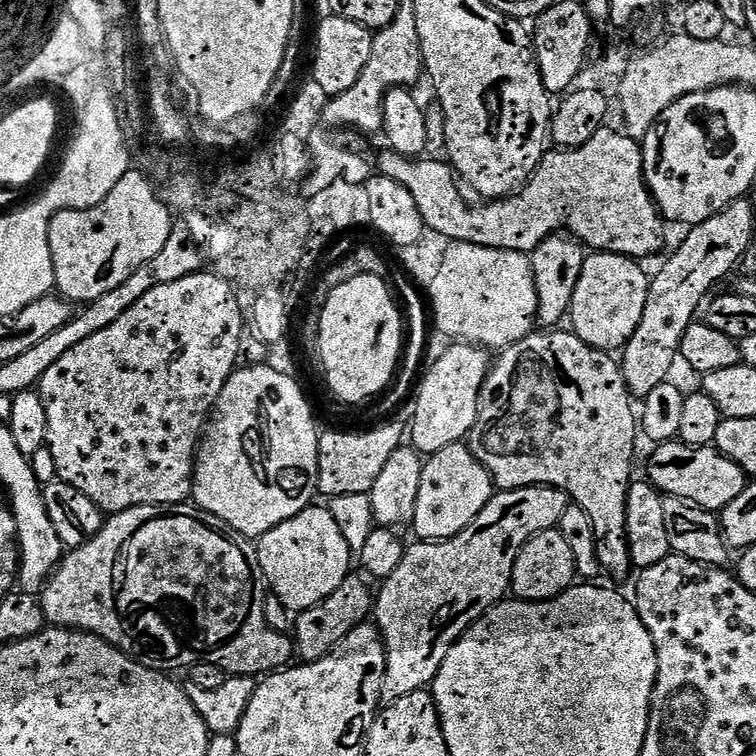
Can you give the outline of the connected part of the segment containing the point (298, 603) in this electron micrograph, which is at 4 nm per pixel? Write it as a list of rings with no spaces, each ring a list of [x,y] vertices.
[[[309,506],[303,508],[294,518],[274,526],[266,535],[259,537],[256,548],[256,560],[260,563],[260,568],[264,571],[264,576],[268,579],[268,584],[272,587],[272,592],[288,608],[293,608],[293,613],[299,614],[305,608],[313,608],[315,604],[321,604],[326,597],[334,594],[338,586],[342,586],[344,579],[349,576],[354,559],[354,553],[348,547],[346,538],[342,538],[342,530],[338,530],[338,522],[329,514],[327,507]]]

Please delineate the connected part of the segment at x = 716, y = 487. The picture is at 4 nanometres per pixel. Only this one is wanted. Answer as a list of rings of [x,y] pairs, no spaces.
[[[669,442],[655,445],[651,450],[653,452],[648,460],[647,479],[661,493],[677,496],[697,504],[699,508],[712,504],[709,512],[715,514],[720,512],[716,504],[725,508],[730,502],[734,502],[734,498],[738,498],[738,494],[742,494],[746,483],[744,471],[730,458],[717,452],[715,447],[692,448],[683,442]]]

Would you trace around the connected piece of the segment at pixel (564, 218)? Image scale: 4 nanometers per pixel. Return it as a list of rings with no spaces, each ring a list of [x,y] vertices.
[[[605,126],[581,148],[545,151],[523,188],[511,196],[476,202],[480,204],[473,208],[464,201],[458,177],[443,159],[409,158],[385,150],[380,156],[378,172],[410,190],[410,198],[414,198],[414,206],[418,206],[422,214],[425,229],[445,236],[448,242],[461,240],[531,254],[543,240],[567,230],[593,253],[616,252],[629,258],[652,256],[664,244],[666,224],[644,181],[641,145],[620,132]]]

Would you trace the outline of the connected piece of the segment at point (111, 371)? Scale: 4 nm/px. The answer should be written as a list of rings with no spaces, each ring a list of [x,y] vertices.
[[[212,270],[196,272],[193,276],[186,278],[178,278],[178,282],[166,282],[166,286],[158,286],[154,290],[150,290],[150,294],[146,294],[146,298],[138,298],[138,302],[134,302],[134,306],[130,306],[130,310],[126,310],[126,314],[122,314],[122,318],[118,318],[118,322],[110,322],[110,326],[106,326],[106,330],[98,330],[94,334],[90,334],[90,338],[86,338],[82,342],[78,342],[78,346],[74,346],[74,350],[66,350],[66,354],[62,354],[62,358],[58,358],[58,362],[54,362],[54,366],[50,366],[50,370],[46,370],[46,374],[41,378],[38,391],[42,402],[46,406],[46,422],[48,423],[48,438],[46,447],[50,450],[50,454],[54,454],[54,466],[56,467],[56,475],[59,479],[64,480],[70,486],[74,486],[78,490],[82,490],[82,494],[86,494],[86,498],[93,500],[100,509],[105,513],[115,514],[124,512],[128,508],[137,508],[138,506],[158,506],[159,504],[183,504],[192,495],[192,473],[196,471],[196,454],[198,445],[202,439],[202,433],[205,431],[206,425],[209,423],[210,417],[215,409],[218,398],[222,394],[222,390],[226,386],[226,382],[236,371],[240,356],[240,339],[244,336],[244,325],[246,319],[242,314],[239,306],[240,296],[235,292],[226,281],[220,276],[215,276]]]

